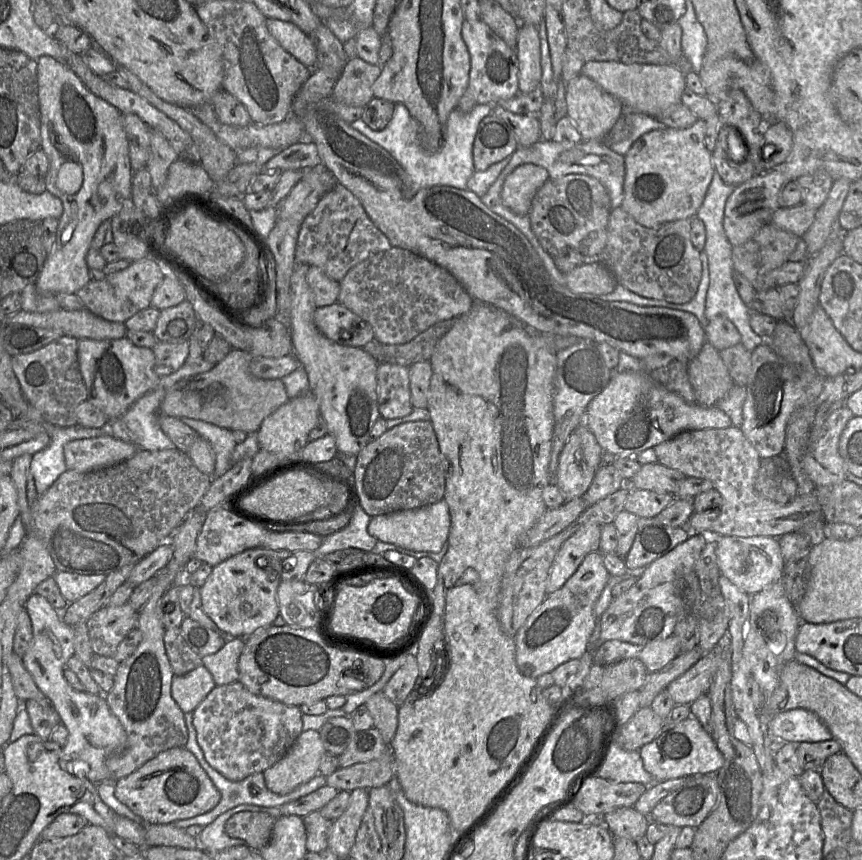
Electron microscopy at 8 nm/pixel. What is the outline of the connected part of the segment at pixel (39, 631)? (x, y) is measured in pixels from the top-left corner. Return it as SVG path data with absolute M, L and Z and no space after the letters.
M32 593L24 608L32 624L32 640L22 657L27 671L39 689L51 700L60 722L68 730L63 757L70 763L72 773L85 777L94 785L110 781L106 760L126 746L127 735L116 716L110 711L105 695L93 695L74 690L63 675L67 661L75 654L74 629L62 620L60 614L46 598Z

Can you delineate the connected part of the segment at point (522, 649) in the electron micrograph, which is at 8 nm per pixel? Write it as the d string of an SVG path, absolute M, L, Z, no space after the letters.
M593 551L561 588L545 597L514 638L516 663L522 674L536 679L566 661L581 658L588 651L588 641L597 623L595 604L609 578L602 552Z

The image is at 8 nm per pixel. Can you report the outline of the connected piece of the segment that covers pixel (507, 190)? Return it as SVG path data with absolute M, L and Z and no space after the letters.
M533 163L519 165L503 183L503 204L514 213L529 214L535 194L548 179L549 173L542 166Z

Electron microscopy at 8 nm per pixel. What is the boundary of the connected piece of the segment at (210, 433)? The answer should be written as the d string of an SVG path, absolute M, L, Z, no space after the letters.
M177 417L205 438L216 454L216 463L212 480L224 475L233 464L245 458L253 458L260 450L256 432L248 433L246 440L237 444L232 430L216 426L203 420Z

